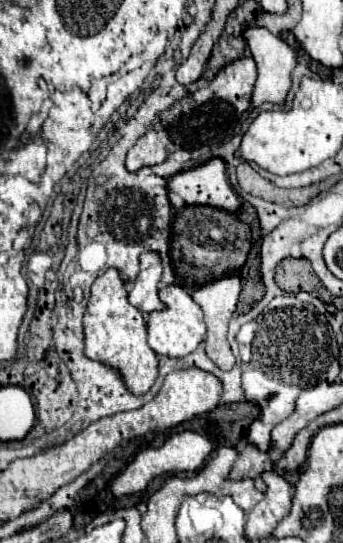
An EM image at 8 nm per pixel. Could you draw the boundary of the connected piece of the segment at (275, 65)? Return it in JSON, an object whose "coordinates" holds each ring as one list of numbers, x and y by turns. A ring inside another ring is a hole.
{"coordinates":[[255,24,247,26,243,30,243,40,247,44,247,48,251,50,251,56,257,64,257,82,251,94,251,106,259,106,263,102,273,102,273,104,283,104,285,96,291,88,291,72,295,68,295,52,293,48,287,46,287,42,283,42,281,38,273,36,269,30,259,28]]}

